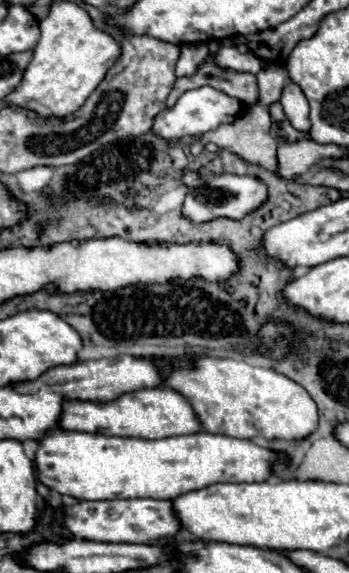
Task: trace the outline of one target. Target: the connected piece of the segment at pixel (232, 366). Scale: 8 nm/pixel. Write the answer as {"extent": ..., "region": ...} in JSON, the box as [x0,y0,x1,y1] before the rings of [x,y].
{"extent":[152,355,318,439],"region":[[[178,355],[178,357],[152,357],[160,371],[162,387],[174,389],[188,399],[194,413],[200,419],[202,431],[220,433],[236,439],[302,439],[310,435],[318,425],[318,409],[304,387],[292,379],[276,373],[274,369],[254,367],[240,357],[228,355]]]}

